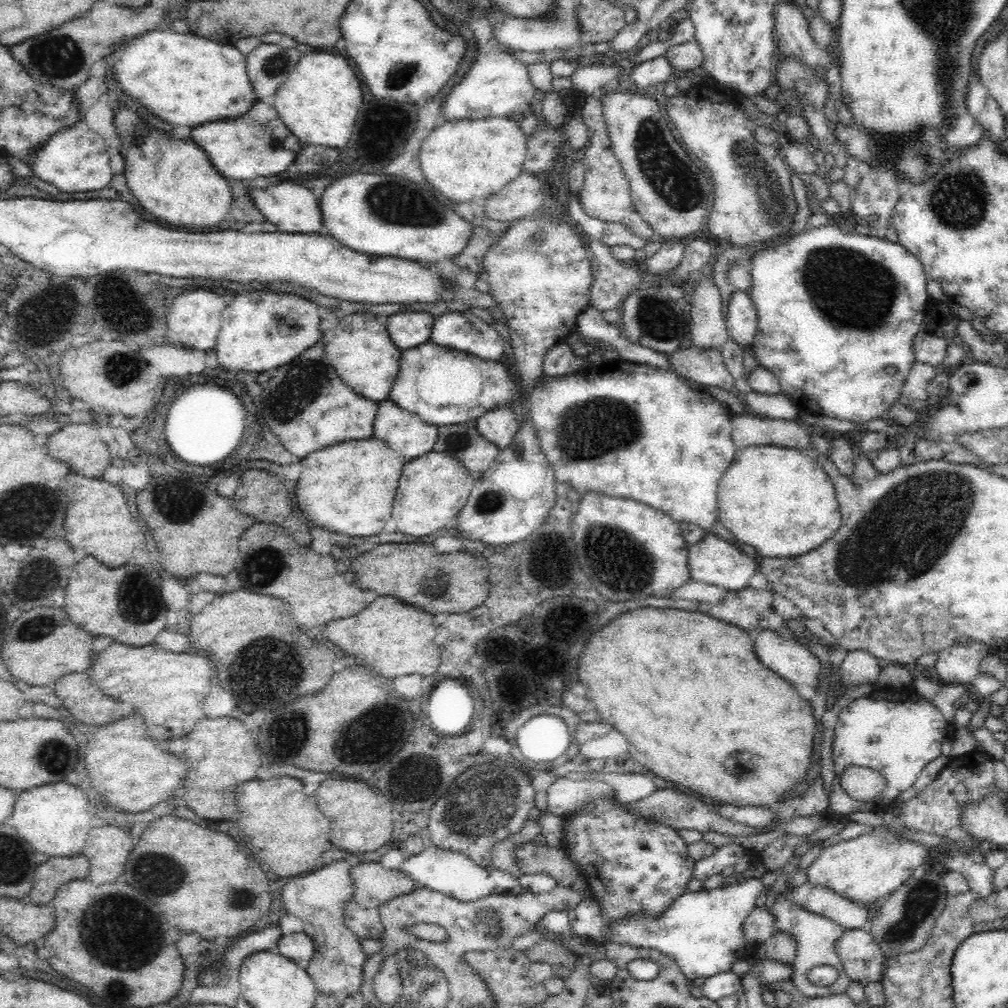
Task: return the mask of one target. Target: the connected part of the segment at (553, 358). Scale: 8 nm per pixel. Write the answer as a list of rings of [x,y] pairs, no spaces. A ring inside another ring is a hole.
[[[559,343],[552,346],[546,352],[543,360],[543,374],[548,376],[560,376],[576,373],[587,368],[590,364],[588,357],[576,356],[568,343]]]

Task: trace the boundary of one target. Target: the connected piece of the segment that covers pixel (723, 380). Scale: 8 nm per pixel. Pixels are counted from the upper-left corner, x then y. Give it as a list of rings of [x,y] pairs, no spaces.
[[[691,345],[666,355],[671,370],[691,380],[696,387],[720,386],[726,390],[735,390],[734,377],[726,368],[720,349],[703,349]]]

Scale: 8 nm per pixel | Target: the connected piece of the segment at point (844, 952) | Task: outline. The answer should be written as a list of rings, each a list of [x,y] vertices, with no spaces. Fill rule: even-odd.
[[[846,929],[842,937],[835,943],[835,952],[851,981],[860,981],[864,986],[868,986],[883,978],[886,959],[884,953],[880,951],[880,945],[874,941],[870,932],[864,932],[861,929]]]

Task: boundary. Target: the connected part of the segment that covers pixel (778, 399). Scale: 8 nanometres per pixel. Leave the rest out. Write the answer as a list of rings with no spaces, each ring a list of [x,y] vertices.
[[[752,390],[743,397],[750,412],[756,416],[790,420],[795,419],[799,414],[794,400],[790,399],[782,390],[776,394],[764,394]]]

